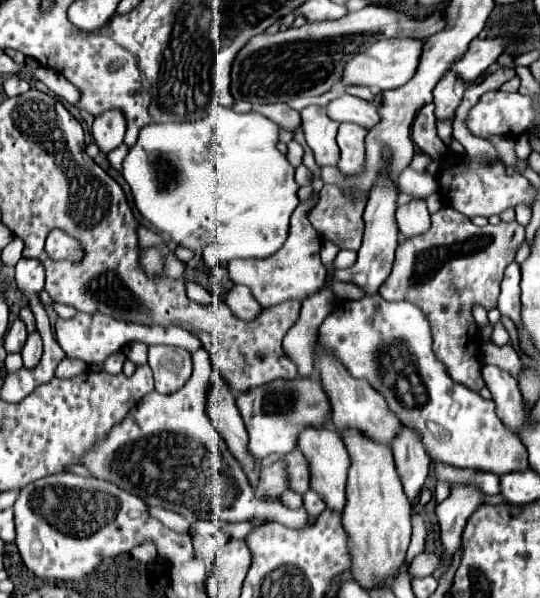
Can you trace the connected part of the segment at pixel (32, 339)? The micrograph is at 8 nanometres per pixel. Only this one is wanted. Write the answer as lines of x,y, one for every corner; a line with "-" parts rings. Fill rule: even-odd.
33,332
27,336
27,342
21,350
21,356
23,356
25,368
33,368
39,364
39,360
41,360
41,336
39,336
39,332

